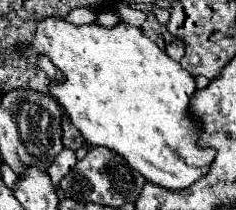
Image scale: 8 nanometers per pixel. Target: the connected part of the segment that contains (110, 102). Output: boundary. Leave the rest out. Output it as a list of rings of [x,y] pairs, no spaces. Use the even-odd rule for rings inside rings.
[[[47,17],[47,19],[43,19],[43,21],[39,21],[37,23],[37,29],[35,29],[35,35],[33,35],[33,39],[29,41],[29,43],[17,43],[17,53],[21,53],[21,55],[27,55],[27,57],[35,57],[35,55],[45,55],[45,57],[49,57],[51,59],[51,63],[61,71],[61,75],[65,77],[65,81],[51,81],[51,85],[49,85],[49,93],[63,105],[63,109],[65,109],[65,113],[69,115],[69,119],[71,119],[71,123],[81,131],[81,135],[91,143],[91,145],[103,145],[103,147],[109,147],[111,151],[117,151],[121,157],[125,157],[127,159],[127,163],[135,169],[135,171],[139,171],[147,181],[151,181],[151,183],[155,183],[155,185],[161,185],[161,187],[165,187],[165,189],[185,189],[185,187],[189,187],[191,183],[195,183],[199,177],[203,177],[207,171],[209,171],[209,165],[211,165],[211,161],[213,161],[213,157],[215,157],[215,151],[211,149],[203,149],[203,147],[199,147],[195,141],[197,141],[197,135],[199,135],[199,127],[197,127],[197,123],[187,115],[189,113],[189,99],[191,99],[191,95],[195,93],[195,79],[187,73],[187,71],[183,71],[183,67],[177,63],[177,61],[173,61],[171,57],[167,57],[167,53],[165,51],[161,51],[139,27],[135,27],[135,25],[129,25],[129,23],[123,23],[123,21],[119,21],[115,27],[103,27],[103,25],[73,25],[73,23],[69,23],[69,21],[65,21],[65,19],[55,19],[55,17]]]

